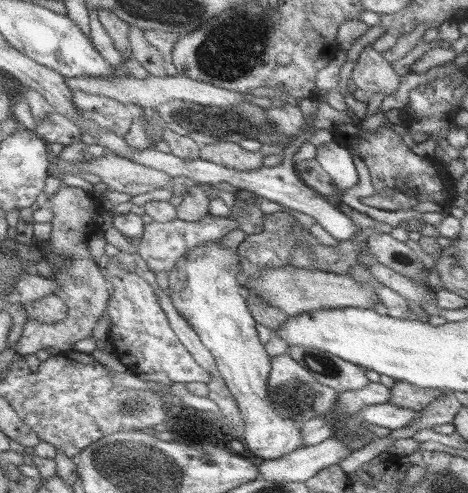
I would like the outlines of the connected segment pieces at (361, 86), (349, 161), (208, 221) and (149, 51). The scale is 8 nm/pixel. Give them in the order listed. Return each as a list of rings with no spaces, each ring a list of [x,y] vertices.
[[[372,44],[362,49],[350,76],[356,88],[368,96],[376,92],[382,92],[385,96],[394,94],[400,86],[401,77],[392,69],[390,59],[376,52]]]
[[[332,142],[316,148],[314,160],[332,178],[338,194],[343,194],[343,192],[358,183],[358,174],[353,162],[353,156],[340,144]]]
[[[212,215],[198,220],[198,222],[184,222],[184,220],[172,220],[168,223],[152,222],[144,226],[143,235],[137,243],[136,253],[145,260],[150,271],[154,274],[166,272],[169,274],[174,265],[183,254],[195,246],[220,240],[228,232],[236,230],[236,222],[230,218],[216,217]]]
[[[131,26],[128,31],[128,40],[130,43],[130,58],[142,64],[150,76],[166,76],[165,59],[161,52],[146,40],[144,29]]]

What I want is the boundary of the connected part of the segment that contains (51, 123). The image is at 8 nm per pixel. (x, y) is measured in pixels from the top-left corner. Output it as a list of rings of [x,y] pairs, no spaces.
[[[54,110],[39,124],[36,124],[33,132],[48,145],[61,144],[66,147],[74,142],[81,142],[80,128],[76,122]]]

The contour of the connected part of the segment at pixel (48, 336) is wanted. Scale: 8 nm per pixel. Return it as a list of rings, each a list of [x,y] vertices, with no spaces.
[[[60,188],[57,194],[54,194],[52,199],[48,200],[47,208],[50,208],[54,213],[52,224],[52,232],[50,238],[43,244],[39,245],[40,250],[44,250],[42,258],[48,263],[52,264],[56,268],[53,279],[56,282],[56,292],[53,294],[62,299],[67,306],[67,315],[64,320],[43,323],[36,319],[27,320],[24,326],[21,337],[18,339],[13,353],[17,353],[20,356],[26,356],[26,354],[36,354],[38,350],[52,347],[59,348],[61,352],[68,350],[70,346],[74,345],[78,340],[88,338],[92,335],[92,330],[98,322],[98,318],[104,314],[107,310],[107,304],[110,298],[110,282],[106,279],[105,272],[100,271],[99,265],[90,256],[88,251],[88,240],[90,235],[99,232],[99,227],[94,218],[102,211],[102,204],[100,199],[94,196],[94,194],[88,194],[80,188]]]

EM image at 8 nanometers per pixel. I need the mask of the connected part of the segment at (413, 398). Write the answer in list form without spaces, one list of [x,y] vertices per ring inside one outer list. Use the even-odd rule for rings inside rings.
[[[397,381],[390,388],[391,400],[388,403],[395,404],[400,408],[409,408],[410,410],[422,411],[429,404],[432,404],[437,398],[441,397],[443,391],[438,389],[425,389],[419,386]]]

